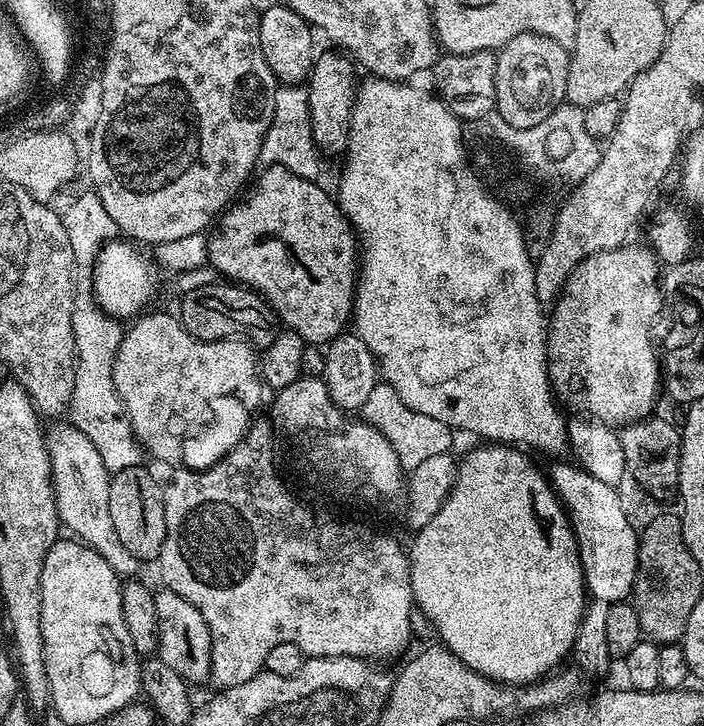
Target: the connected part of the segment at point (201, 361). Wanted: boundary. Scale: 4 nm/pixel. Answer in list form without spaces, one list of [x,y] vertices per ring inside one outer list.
[[[151,312],[141,315],[133,323],[137,324],[125,331],[116,351],[114,386],[122,398],[136,439],[140,441],[145,453],[164,464],[179,465],[183,454],[184,436],[212,399],[233,396],[242,402],[245,408],[255,410],[264,400],[266,385],[264,377],[260,375],[257,349],[247,340],[199,340],[180,325],[179,319],[173,313],[171,316],[168,312]]]

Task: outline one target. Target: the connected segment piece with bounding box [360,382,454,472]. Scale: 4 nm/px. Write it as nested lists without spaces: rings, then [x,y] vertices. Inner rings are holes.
[[[378,382],[360,409],[361,419],[372,424],[394,449],[398,456],[400,467],[409,472],[425,459],[449,453],[451,451],[453,429],[448,428],[445,423],[426,414],[410,410],[398,396],[398,392],[389,384]]]

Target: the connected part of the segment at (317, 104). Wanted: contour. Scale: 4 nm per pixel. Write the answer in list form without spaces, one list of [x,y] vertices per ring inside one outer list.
[[[336,50],[331,51],[324,53],[321,51],[315,57],[312,72],[306,79],[313,140],[325,157],[336,156],[339,152],[341,155],[348,151],[348,139],[352,129],[352,111],[358,87],[357,65],[347,55]]]

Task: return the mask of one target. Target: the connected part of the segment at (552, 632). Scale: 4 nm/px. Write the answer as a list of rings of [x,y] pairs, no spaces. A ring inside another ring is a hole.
[[[484,442],[473,452],[460,460],[456,469],[453,486],[445,498],[444,505],[434,514],[434,518],[426,526],[412,537],[412,548],[408,552],[408,565],[410,566],[410,582],[412,583],[412,598],[417,609],[424,611],[424,616],[436,627],[439,643],[450,649],[470,670],[482,674],[491,680],[497,680],[500,684],[514,684],[523,686],[535,684],[537,680],[543,680],[553,670],[559,669],[565,659],[569,659],[574,638],[578,634],[578,626],[582,622],[582,614],[586,607],[586,589],[584,586],[584,571],[580,565],[580,555],[576,539],[572,533],[572,526],[568,519],[568,513],[560,505],[560,499],[555,490],[549,484],[545,469],[539,468],[531,460],[527,451],[516,446]]]

